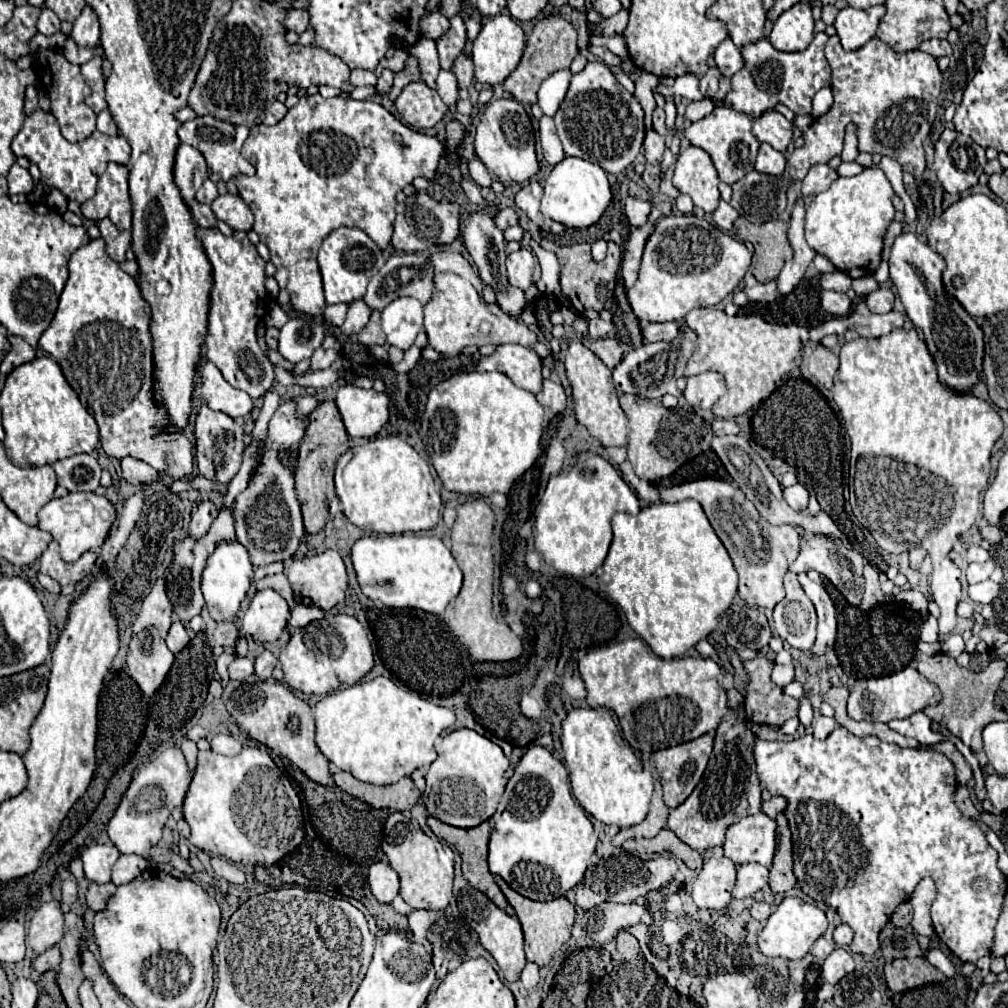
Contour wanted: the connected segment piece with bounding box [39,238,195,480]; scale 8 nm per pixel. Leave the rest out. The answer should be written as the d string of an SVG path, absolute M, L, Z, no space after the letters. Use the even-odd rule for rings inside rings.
M95 238L87 246L81 246L71 254L69 280L59 298L55 318L43 332L39 346L49 352L53 360L57 360L67 382L77 392L81 404L85 404L93 414L99 426L101 446L107 456L139 458L175 480L193 476L193 444L185 438L185 434L177 432L167 422L165 410L157 408L153 402L153 348L149 334L149 304L143 300L135 278L125 274L119 264L109 258L103 238Z

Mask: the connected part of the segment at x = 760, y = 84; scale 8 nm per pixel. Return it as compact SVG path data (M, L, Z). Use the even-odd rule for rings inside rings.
M819 32L815 34L811 46L801 52L779 52L765 38L755 44L743 46L743 58L747 66L731 78L733 90L725 100L731 104L731 108L749 116L761 116L779 102L795 114L809 114L813 96L831 82L831 68L823 54L827 40L829 36L825 32Z

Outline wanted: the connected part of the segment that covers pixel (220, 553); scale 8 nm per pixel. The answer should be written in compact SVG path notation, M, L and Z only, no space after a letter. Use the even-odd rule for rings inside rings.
M239 542L219 544L207 560L207 568L203 572L203 582L201 582L201 590L203 590L205 602L207 602L207 610L215 622L235 620L235 616L241 608L241 602L247 596L251 580L253 580L253 566L249 562L247 550Z

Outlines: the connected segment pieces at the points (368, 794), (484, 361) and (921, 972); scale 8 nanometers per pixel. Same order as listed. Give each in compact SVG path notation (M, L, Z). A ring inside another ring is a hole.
M337 772L333 774L333 780L343 792L371 804L373 808L389 808L397 812L411 810L421 796L421 790L413 784L409 776L389 786L375 786L375 784L361 782L353 778L349 772Z
M499 344L491 356L481 356L479 372L503 372L515 386L537 394L541 390L541 358L521 344Z
M919 956L915 960L893 960L885 964L885 980L889 990L905 992L923 984L943 982L945 976L927 962L927 958Z

